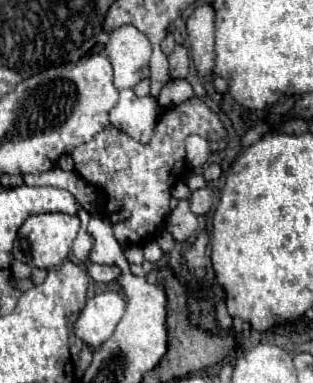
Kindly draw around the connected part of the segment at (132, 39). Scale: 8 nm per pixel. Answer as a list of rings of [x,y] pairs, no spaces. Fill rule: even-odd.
[[[122,25],[110,33],[106,55],[114,69],[114,85],[118,89],[134,87],[150,73],[148,61],[152,55],[150,41],[134,25]],[[138,71],[138,77],[136,77]]]

